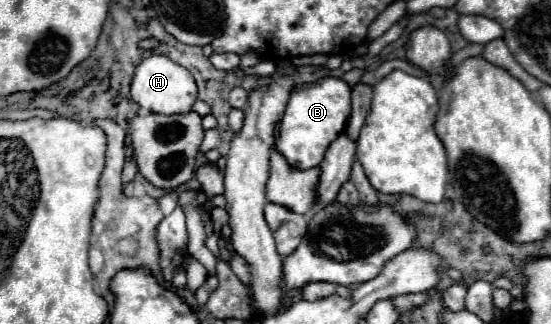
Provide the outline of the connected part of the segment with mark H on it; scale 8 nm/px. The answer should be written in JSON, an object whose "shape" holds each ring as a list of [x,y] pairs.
{"shape":[[[151,55],[143,59],[135,69],[135,75],[131,81],[131,97],[147,111],[161,113],[161,115],[177,115],[177,113],[191,111],[197,99],[197,87],[195,87],[195,79],[185,67],[173,63],[165,55]]]}

